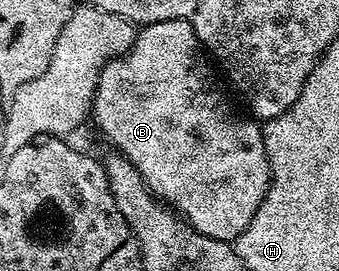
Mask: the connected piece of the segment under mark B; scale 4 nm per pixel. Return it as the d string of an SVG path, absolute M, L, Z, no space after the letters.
M189 19L147 24L135 35L134 45L123 56L109 60L102 68L98 85L94 88L92 120L98 123L99 130L114 143L113 147L126 156L128 162L132 162L132 166L136 166L136 170L142 176L142 181L149 186L151 194L173 209L181 219L193 226L200 234L213 240L233 242L237 240L240 234L244 234L244 230L248 226L248 222L252 222L260 202L264 202L266 192L270 188L270 163L268 162L268 154L264 150L262 124L249 115L243 114L241 116L230 105L230 100L226 97L225 90L218 85L214 72L216 73L215 65L208 59L202 43L198 40L193 23Z

